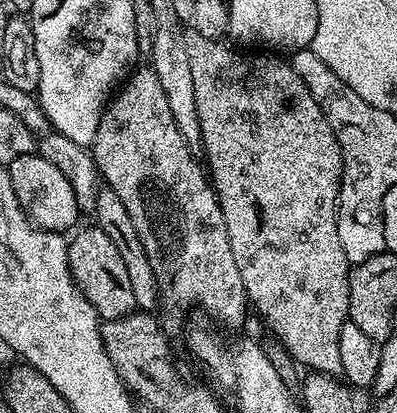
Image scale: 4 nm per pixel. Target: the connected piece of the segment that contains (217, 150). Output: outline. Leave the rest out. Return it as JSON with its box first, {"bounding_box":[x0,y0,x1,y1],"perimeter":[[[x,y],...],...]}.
{"bounding_box":[186,33,352,376],"perimeter":[[[195,33],[187,34],[186,44],[188,45],[188,62],[192,69],[192,82],[194,89],[196,89],[196,113],[200,115],[200,133],[202,134],[201,150],[206,151],[206,159],[210,162],[208,165],[208,177],[212,182],[215,195],[218,196],[218,204],[224,213],[224,225],[228,229],[228,245],[232,245],[232,261],[236,261],[236,269],[240,269],[240,281],[244,281],[244,289],[246,290],[246,297],[251,308],[254,307],[262,314],[264,322],[270,326],[270,331],[279,339],[280,342],[286,346],[286,351],[298,363],[303,363],[306,369],[311,372],[318,372],[324,375],[341,376],[342,366],[340,365],[340,329],[348,321],[350,310],[348,309],[348,293],[350,292],[350,269],[352,264],[344,257],[344,249],[340,249],[340,237],[338,236],[338,212],[336,210],[338,205],[338,184],[342,182],[342,150],[336,141],[336,133],[332,133],[332,125],[328,125],[328,121],[324,117],[324,113],[320,109],[320,105],[316,105],[316,97],[312,97],[312,93],[308,93],[308,85],[304,85],[304,81],[294,71],[293,66],[289,62],[286,63],[285,58],[279,57],[274,53],[262,53],[259,59],[253,59],[253,54],[243,53],[241,50],[235,49],[233,46],[225,47],[225,42],[217,39],[209,39],[202,37]]]}

